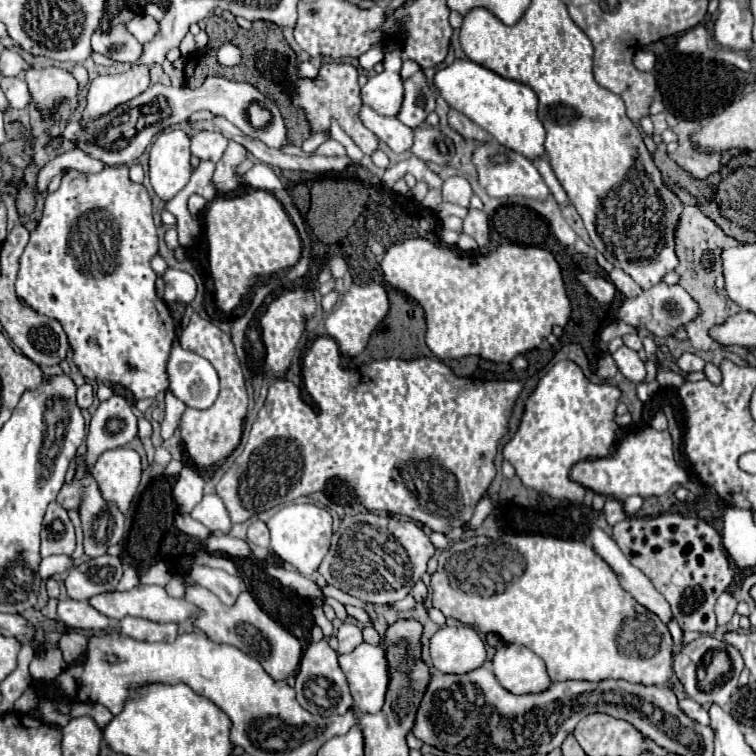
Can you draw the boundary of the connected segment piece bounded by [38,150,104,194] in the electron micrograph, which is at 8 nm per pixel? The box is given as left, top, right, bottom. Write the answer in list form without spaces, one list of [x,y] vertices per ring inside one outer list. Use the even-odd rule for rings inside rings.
[[[70,150],[64,154],[58,154],[54,160],[50,160],[38,176],[42,176],[42,186],[38,186],[38,194],[42,194],[48,188],[48,182],[52,180],[52,176],[60,174],[62,170],[80,170],[80,172],[100,172],[104,168],[104,162],[98,158],[90,158],[86,152],[82,150]]]

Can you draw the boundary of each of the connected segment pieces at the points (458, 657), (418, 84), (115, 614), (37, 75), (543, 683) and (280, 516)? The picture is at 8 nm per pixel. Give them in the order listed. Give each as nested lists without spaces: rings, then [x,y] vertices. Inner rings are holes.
[[[444,626],[430,640],[432,664],[444,674],[466,674],[486,662],[486,646],[470,626]]]
[[[410,60],[402,64],[400,76],[404,84],[404,102],[396,118],[410,128],[422,126],[426,116],[436,108],[434,90],[422,68]]]
[[[136,586],[128,592],[118,592],[118,590],[112,590],[112,592],[104,592],[104,594],[98,594],[98,596],[92,596],[88,600],[96,610],[100,610],[102,614],[114,618],[114,620],[122,620],[126,616],[138,616],[138,618],[146,618],[146,620],[152,620],[152,622],[184,622],[184,620],[190,620],[194,618],[196,614],[196,608],[194,604],[186,602],[184,598],[176,600],[176,598],[170,598],[166,594],[166,590],[162,586]]]
[[[30,68],[26,72],[26,82],[36,104],[44,104],[46,100],[58,100],[58,96],[66,96],[66,108],[70,108],[72,114],[76,106],[76,82],[66,70]]]
[[[504,644],[492,658],[492,672],[498,682],[514,694],[540,692],[550,686],[544,662],[526,646]]]
[[[290,504],[278,510],[266,524],[272,536],[270,550],[280,556],[282,562],[294,566],[302,576],[310,576],[318,570],[332,538],[332,516],[324,508],[316,504]]]

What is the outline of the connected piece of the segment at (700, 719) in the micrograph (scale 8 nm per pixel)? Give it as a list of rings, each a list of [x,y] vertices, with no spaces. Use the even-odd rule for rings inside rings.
[[[682,698],[682,700],[680,700],[680,708],[682,708],[692,720],[696,720],[698,724],[708,724],[708,722],[710,722],[706,708],[702,708],[702,706],[700,706],[696,700],[692,700],[692,698]]]

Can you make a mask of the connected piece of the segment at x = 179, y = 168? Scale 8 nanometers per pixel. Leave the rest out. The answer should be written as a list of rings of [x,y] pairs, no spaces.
[[[166,128],[150,148],[150,184],[166,202],[176,196],[192,176],[190,136],[180,128]]]

